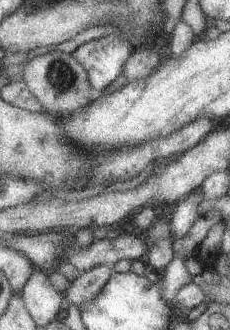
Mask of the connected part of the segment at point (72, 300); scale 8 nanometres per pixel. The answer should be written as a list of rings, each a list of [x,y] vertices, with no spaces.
[[[101,265],[96,269],[81,272],[64,293],[68,304],[76,305],[81,310],[88,301],[94,301],[98,295],[102,295],[114,274],[115,269],[110,265]]]

